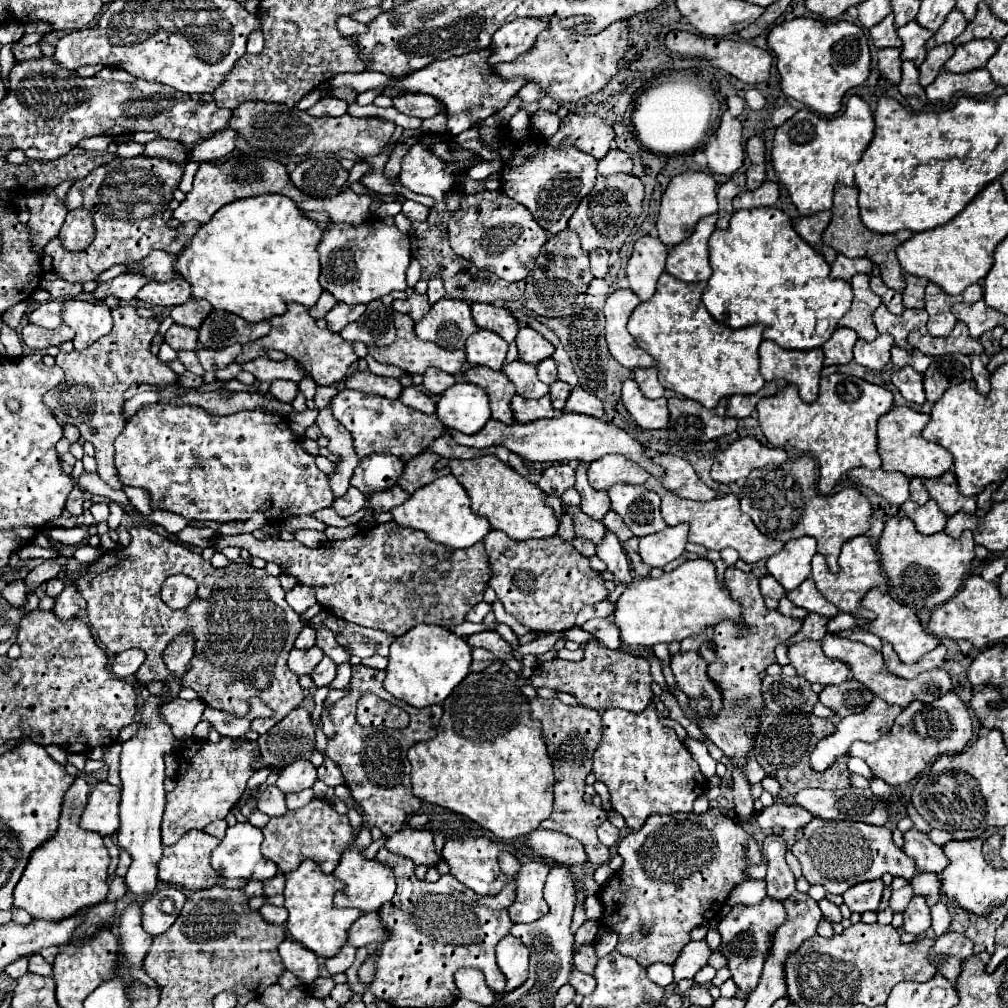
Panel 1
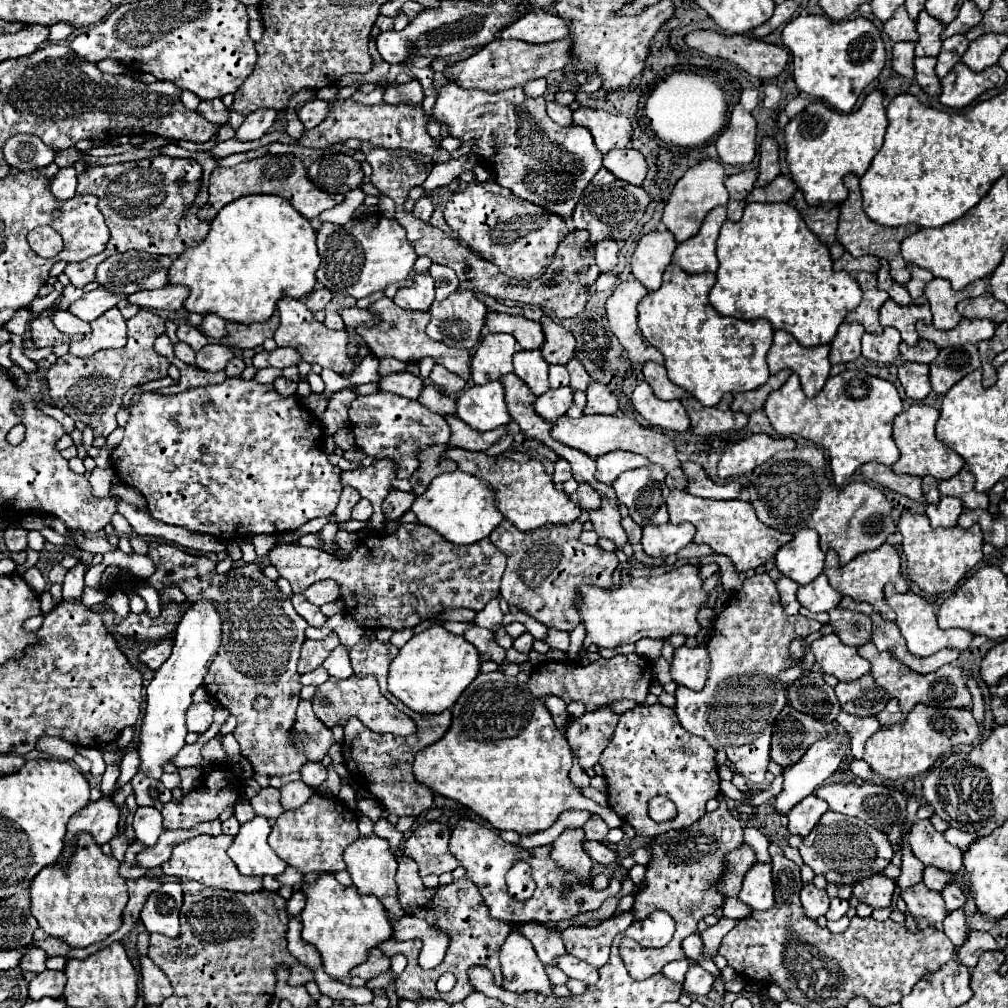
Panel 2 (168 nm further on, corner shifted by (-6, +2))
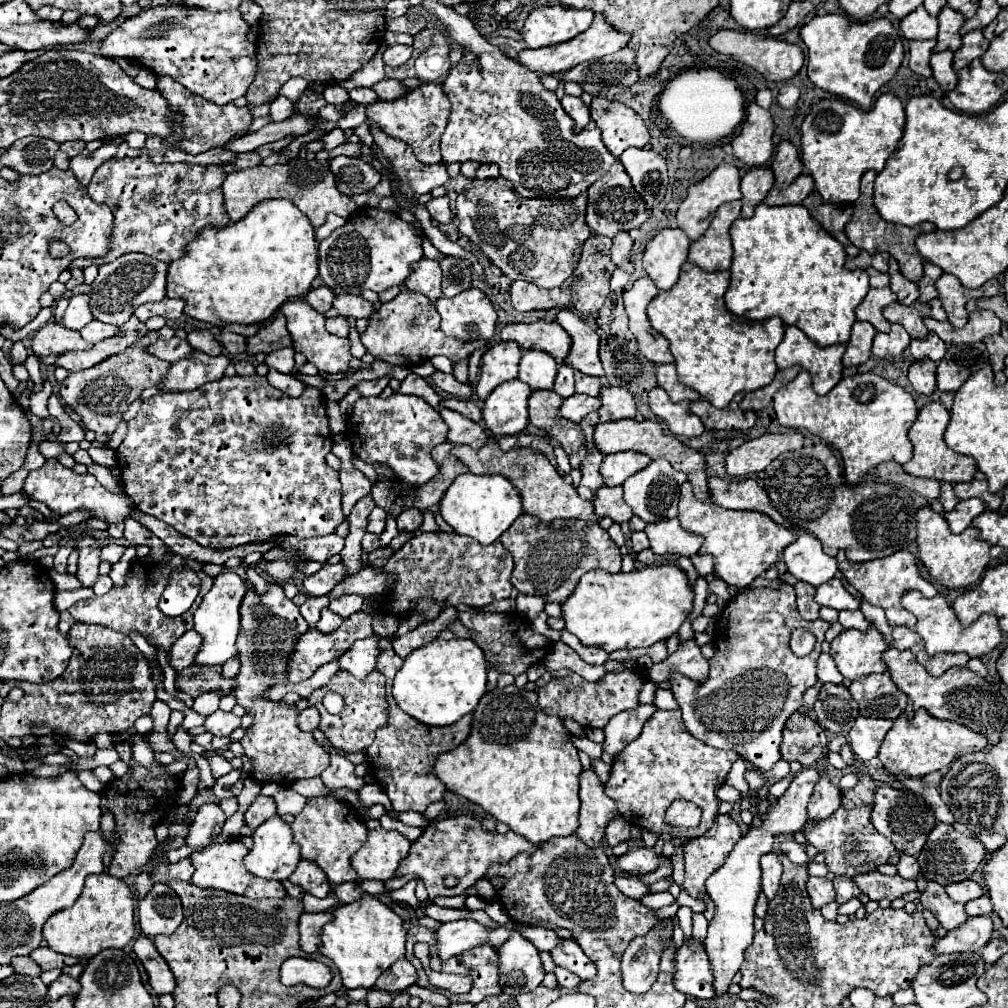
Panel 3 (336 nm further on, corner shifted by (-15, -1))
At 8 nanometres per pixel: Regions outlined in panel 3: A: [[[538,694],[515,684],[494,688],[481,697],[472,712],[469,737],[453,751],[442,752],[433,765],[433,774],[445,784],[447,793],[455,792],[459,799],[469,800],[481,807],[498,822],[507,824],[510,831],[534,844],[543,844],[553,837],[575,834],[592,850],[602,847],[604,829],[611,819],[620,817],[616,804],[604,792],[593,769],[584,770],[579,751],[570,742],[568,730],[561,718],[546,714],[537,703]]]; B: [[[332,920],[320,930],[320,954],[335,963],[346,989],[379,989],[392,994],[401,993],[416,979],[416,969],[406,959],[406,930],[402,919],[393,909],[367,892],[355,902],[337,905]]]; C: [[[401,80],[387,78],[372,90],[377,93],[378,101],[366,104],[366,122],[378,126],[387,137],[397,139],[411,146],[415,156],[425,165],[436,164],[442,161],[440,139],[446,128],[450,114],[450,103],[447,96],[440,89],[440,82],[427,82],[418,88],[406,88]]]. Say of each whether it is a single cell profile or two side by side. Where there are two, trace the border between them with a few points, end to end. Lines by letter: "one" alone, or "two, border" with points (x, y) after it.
A: two, border (583, 769), (579, 776), (578, 825), (574, 833)
B: two, border (405, 958), (400, 957), (388, 967), (374, 981), (374, 988)
C: two, border (411, 90), (392, 101), (378, 100)

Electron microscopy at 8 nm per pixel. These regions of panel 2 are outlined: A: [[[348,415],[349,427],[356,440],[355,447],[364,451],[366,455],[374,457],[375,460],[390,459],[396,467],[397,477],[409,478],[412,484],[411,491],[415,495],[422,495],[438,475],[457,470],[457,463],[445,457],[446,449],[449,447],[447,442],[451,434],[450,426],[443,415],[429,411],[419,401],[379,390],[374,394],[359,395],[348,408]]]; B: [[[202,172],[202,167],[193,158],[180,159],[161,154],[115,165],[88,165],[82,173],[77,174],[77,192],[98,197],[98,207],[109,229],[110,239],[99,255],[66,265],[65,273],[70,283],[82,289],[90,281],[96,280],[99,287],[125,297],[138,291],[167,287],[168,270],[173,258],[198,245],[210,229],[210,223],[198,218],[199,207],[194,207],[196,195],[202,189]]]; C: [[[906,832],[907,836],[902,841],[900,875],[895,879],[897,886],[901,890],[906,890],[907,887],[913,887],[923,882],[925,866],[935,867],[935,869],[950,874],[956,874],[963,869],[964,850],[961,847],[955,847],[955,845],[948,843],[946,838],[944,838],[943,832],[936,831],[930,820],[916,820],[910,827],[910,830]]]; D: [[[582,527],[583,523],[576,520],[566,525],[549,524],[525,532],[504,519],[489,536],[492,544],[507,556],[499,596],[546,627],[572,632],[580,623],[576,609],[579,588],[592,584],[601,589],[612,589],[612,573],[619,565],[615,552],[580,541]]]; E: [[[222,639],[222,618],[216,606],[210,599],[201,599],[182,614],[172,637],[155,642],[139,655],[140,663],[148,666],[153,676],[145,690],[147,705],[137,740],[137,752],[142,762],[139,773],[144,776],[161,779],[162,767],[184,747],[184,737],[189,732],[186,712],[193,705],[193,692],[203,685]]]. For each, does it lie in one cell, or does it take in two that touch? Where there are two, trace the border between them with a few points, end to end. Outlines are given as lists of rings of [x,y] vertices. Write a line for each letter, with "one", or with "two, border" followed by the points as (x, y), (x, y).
A: two, border (446, 444), (431, 444), (423, 447), (417, 453), (418, 466), (409, 478)
B: two, border (172, 258), (165, 254), (152, 254), (134, 249), (116, 252), (95, 267), (95, 279)
C: two, border (904, 840), (910, 847), (910, 850), (925, 865)
D: one
E: two, border (172, 637), (173, 646), (168, 658), (152, 673)

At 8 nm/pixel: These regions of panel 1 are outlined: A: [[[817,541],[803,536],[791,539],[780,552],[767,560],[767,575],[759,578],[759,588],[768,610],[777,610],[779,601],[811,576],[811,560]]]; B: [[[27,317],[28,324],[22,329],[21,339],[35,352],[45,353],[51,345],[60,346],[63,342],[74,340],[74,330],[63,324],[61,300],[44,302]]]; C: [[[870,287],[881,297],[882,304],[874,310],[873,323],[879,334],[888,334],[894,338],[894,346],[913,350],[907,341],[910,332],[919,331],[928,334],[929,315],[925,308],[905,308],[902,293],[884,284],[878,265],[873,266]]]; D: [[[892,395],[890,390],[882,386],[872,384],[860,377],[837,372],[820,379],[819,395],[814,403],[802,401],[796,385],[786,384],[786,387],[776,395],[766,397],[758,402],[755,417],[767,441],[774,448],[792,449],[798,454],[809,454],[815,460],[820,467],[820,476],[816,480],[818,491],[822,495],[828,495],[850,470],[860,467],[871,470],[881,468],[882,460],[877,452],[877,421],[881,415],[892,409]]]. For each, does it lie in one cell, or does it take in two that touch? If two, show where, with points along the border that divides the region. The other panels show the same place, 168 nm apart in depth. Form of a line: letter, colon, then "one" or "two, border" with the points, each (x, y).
A: two, border (767, 574), (777, 582), (786, 592)
B: two, border (28, 324), (37, 324), (46, 328), (57, 327), (63, 324)
C: two, border (882, 304), (894, 314), (899, 314), (905, 308)
D: one

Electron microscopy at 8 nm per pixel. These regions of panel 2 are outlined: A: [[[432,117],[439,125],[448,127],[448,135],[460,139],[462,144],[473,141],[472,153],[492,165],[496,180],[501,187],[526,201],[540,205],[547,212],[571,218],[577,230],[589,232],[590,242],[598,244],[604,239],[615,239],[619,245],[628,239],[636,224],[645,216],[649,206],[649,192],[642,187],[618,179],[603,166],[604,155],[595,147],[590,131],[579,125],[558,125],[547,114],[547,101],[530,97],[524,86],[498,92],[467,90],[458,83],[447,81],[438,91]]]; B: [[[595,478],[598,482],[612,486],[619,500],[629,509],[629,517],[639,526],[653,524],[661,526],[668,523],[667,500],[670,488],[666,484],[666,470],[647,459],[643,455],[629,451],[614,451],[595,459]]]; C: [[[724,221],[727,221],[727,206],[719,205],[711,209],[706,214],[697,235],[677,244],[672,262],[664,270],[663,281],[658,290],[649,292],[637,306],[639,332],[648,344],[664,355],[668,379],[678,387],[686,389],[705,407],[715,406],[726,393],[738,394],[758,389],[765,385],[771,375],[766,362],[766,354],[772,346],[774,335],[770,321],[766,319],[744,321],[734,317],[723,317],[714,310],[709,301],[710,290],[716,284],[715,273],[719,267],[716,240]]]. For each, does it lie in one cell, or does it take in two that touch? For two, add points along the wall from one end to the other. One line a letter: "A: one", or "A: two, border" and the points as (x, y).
A: two, border (602, 165), (585, 185), (581, 196), (573, 207), (571, 217)
B: two, border (651, 462), (622, 472), (611, 485)
C: two, border (671, 262), (687, 272), (710, 271), (714, 274)

